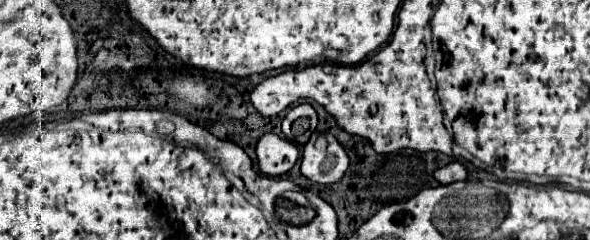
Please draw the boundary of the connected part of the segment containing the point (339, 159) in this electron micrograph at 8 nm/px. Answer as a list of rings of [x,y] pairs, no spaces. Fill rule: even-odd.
[[[327,135],[327,143],[325,151],[317,151],[313,141],[309,141],[303,149],[301,173],[319,185],[337,183],[349,167],[349,157],[341,143],[333,135]]]

